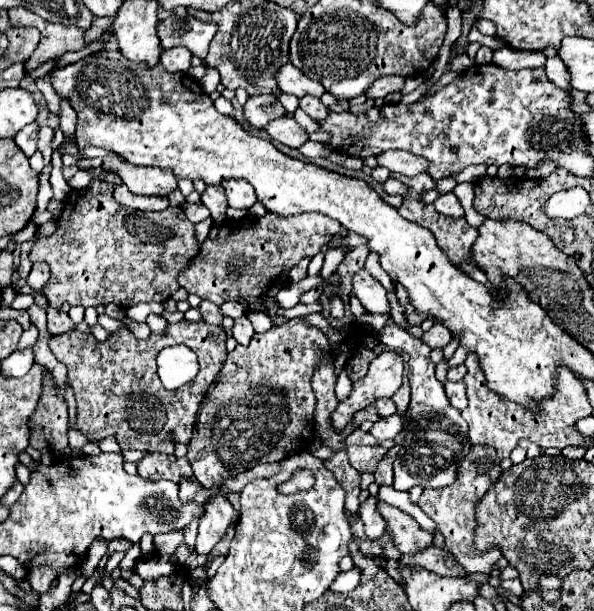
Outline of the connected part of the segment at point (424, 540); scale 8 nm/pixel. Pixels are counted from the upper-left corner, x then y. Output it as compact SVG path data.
M379 502L379 512L387 520L387 532L393 534L393 542L403 556L421 552L433 544L433 534L423 530L409 514L385 502Z

